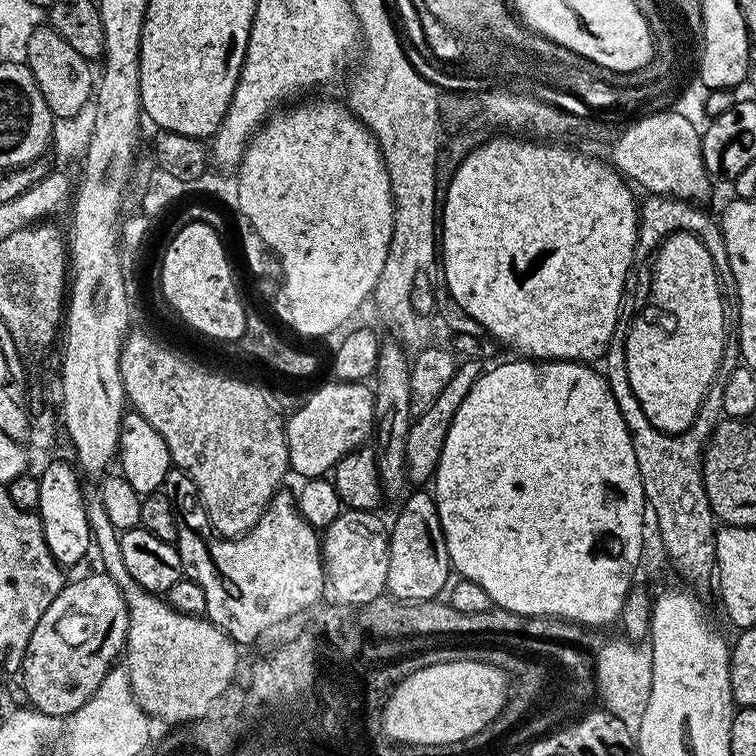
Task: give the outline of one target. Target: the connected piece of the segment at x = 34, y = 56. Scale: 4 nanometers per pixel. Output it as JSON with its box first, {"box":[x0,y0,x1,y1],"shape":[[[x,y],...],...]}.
{"box":[27,26,94,122],"shape":[[[36,26],[27,43],[27,66],[34,74],[34,82],[38,82],[38,90],[42,90],[42,98],[46,98],[46,106],[52,111],[57,121],[69,122],[74,119],[83,107],[94,96],[93,65],[78,50],[74,50],[50,26]]]}

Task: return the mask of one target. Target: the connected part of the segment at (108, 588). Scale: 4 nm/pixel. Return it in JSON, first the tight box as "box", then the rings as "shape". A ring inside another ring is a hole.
{"box":[20,573,127,716],"shape":[[[106,573],[88,574],[65,583],[38,620],[20,671],[29,705],[47,716],[71,716],[93,696],[126,645],[127,602]]]}

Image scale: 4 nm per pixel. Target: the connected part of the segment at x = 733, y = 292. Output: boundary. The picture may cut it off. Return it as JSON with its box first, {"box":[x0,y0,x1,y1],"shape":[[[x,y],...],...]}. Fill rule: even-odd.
{"box":[638,195,741,378],"shape":[[[649,195],[648,201],[643,201],[640,208],[640,234],[638,244],[641,249],[653,247],[654,241],[659,242],[672,232],[689,232],[696,235],[710,252],[714,270],[717,272],[718,291],[722,300],[723,325],[725,327],[725,349],[718,364],[717,377],[727,378],[734,370],[741,367],[740,355],[740,303],[738,302],[738,286],[734,278],[734,270],[730,270],[730,258],[726,254],[724,234],[715,219],[712,220],[703,212],[703,207],[687,200],[676,199],[672,196]],[[652,239],[653,244],[652,244]]]}

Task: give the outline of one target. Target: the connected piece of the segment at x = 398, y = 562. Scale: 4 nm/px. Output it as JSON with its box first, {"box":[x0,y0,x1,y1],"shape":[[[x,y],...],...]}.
{"box":[386,490,450,600],"shape":[[[428,490],[412,491],[403,497],[404,505],[387,533],[389,573],[386,592],[396,600],[434,600],[448,584],[450,561],[446,538],[436,513],[433,493]]]}

